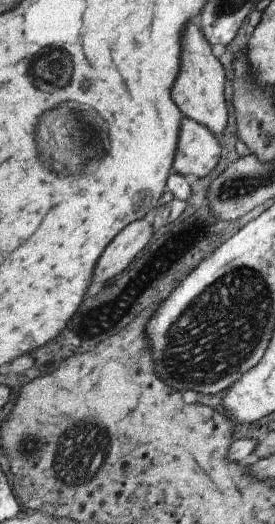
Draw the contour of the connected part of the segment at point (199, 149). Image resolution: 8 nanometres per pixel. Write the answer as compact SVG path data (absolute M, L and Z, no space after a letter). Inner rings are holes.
M182 117L171 172L189 180L204 178L218 163L220 152L216 137L206 127Z

